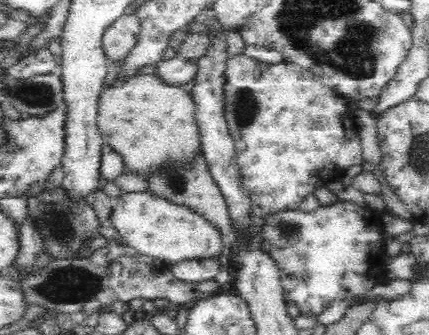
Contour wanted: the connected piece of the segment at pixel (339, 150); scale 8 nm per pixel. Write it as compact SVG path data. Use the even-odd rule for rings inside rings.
M242 54L231 56L230 59L227 60L224 79L224 119L229 128L229 135L231 135L234 141L236 164L237 167L239 167L241 176L240 181L243 188L249 193L253 216L265 219L269 218L269 216L279 215L284 211L299 211L301 202L307 195L313 194L316 189L325 186L327 183L339 181L348 167L354 165L361 166L364 164L362 160L361 139L359 139L357 128L355 129L353 116L347 113L349 107L348 102L331 87L315 80L311 71L287 61L281 61L277 64L267 64Z

